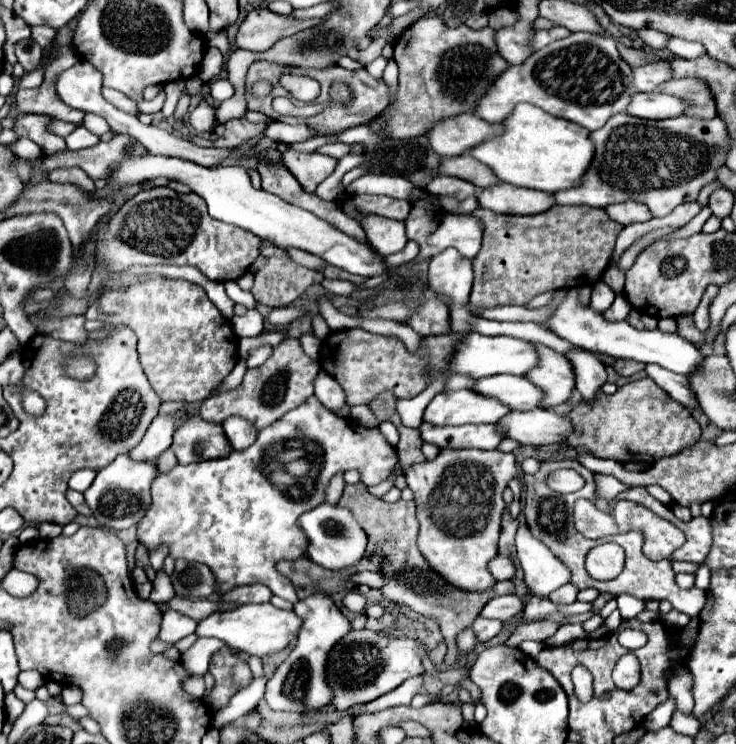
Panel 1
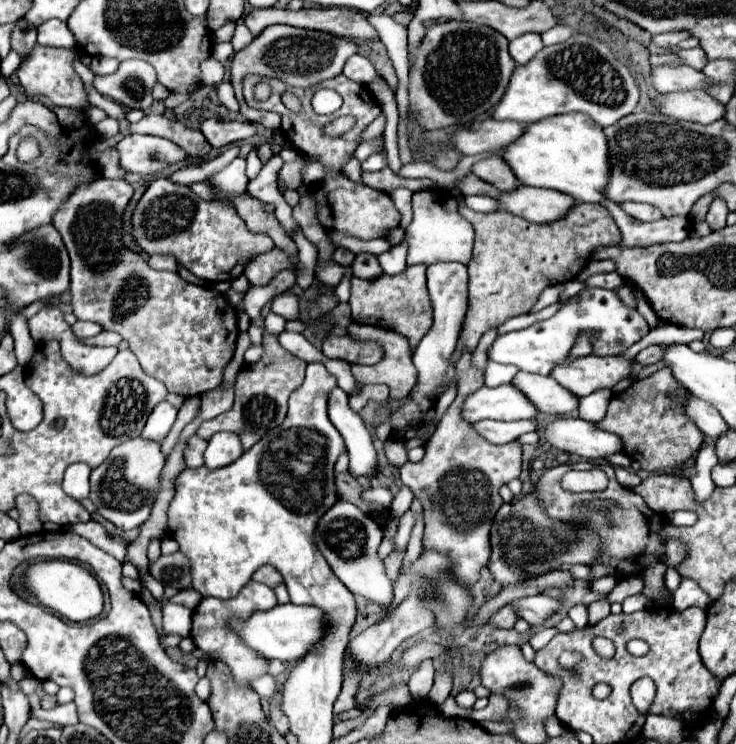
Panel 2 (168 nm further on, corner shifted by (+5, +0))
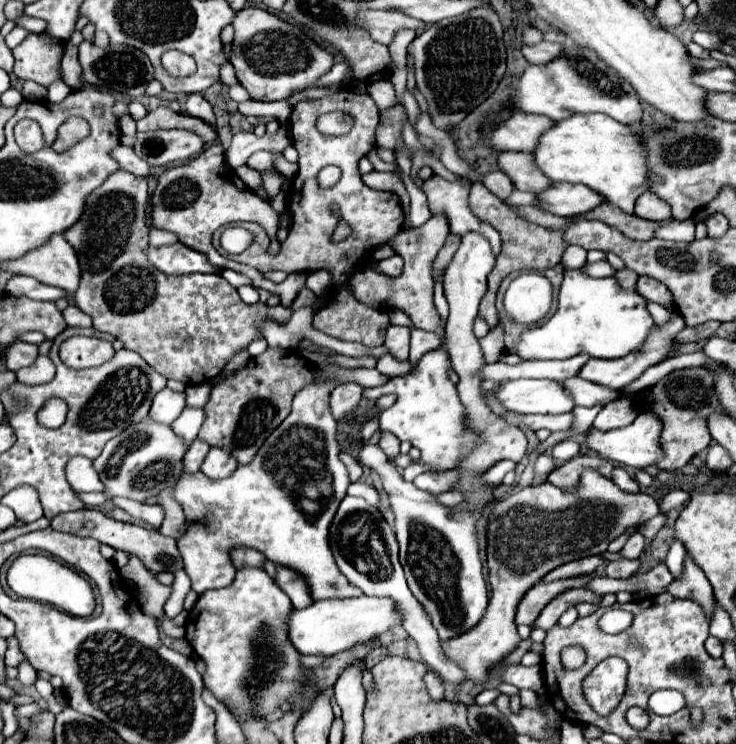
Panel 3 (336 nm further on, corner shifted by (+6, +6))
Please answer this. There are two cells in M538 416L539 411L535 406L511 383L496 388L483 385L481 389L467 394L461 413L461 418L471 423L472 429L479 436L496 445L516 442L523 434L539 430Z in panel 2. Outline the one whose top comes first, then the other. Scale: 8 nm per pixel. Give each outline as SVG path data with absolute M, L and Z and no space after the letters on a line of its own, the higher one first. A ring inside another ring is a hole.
M502 384L496 388L489 388L483 385L481 389L476 390L464 398L461 418L464 421L475 424L481 420L501 420L501 421L518 421L518 420L531 420L539 416L539 411L532 405L520 390L517 390L513 384Z
M536 419L501 421L481 420L472 425L472 429L488 442L496 445L516 442L523 434L539 430L539 422Z

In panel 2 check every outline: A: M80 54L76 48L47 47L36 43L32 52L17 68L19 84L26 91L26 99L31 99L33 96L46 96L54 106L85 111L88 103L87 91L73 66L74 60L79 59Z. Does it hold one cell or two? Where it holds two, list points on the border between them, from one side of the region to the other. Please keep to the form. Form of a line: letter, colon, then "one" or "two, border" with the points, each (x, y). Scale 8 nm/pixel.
A: one

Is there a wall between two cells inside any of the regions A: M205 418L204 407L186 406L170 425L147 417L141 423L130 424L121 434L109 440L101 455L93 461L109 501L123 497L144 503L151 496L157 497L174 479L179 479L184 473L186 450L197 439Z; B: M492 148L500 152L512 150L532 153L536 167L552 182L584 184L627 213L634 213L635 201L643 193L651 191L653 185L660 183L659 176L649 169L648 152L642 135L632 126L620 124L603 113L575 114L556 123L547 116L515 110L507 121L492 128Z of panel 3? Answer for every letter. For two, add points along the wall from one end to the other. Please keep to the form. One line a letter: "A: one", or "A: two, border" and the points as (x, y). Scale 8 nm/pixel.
A: two, border (170, 424), (170, 427), (188, 446)
B: two, border (556, 123), (539, 138), (536, 147), (531, 152)

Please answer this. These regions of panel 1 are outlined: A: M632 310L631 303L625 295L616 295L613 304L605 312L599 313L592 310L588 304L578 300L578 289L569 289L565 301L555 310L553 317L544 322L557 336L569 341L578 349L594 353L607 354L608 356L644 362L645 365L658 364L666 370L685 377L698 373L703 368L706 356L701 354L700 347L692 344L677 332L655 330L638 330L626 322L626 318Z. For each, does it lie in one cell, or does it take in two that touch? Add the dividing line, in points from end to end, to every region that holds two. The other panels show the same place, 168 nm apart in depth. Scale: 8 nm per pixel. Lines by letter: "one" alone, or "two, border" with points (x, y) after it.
A: two, border (602, 313), (601, 315), (606, 320), (625, 320)

